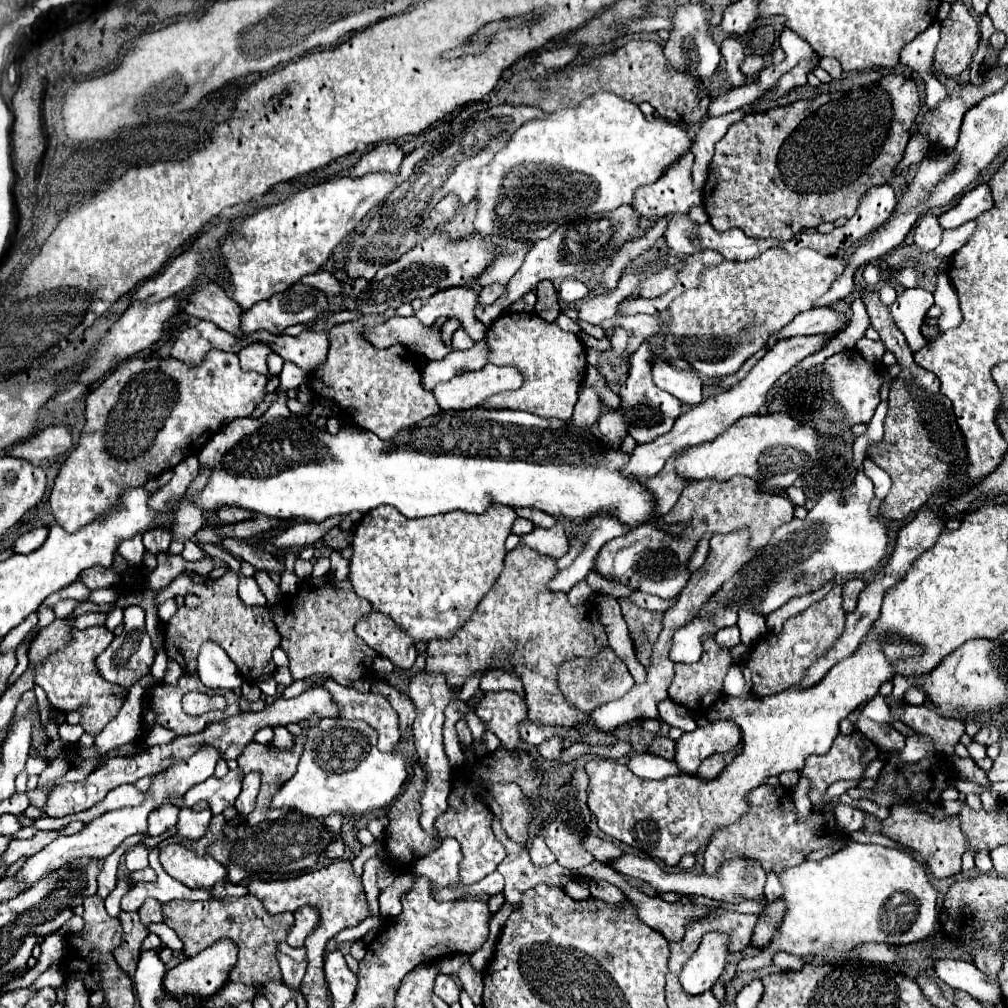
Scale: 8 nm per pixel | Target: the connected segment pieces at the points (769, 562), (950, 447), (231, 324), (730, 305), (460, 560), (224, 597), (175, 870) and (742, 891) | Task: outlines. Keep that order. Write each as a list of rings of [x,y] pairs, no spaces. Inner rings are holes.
[[[857,472],[854,484],[842,492],[826,492],[820,502],[808,512],[804,520],[794,518],[774,532],[774,540],[760,550],[732,580],[728,580],[712,600],[702,608],[700,618],[682,626],[674,634],[670,650],[672,662],[696,662],[702,654],[702,636],[714,634],[724,626],[734,626],[738,610],[746,606],[754,596],[762,596],[758,610],[770,614],[784,606],[790,598],[802,596],[812,590],[820,590],[838,574],[864,574],[874,570],[888,548],[888,528],[878,516],[870,512],[874,500],[874,484]],[[796,576],[802,576],[796,582]],[[764,590],[768,590],[764,594]]]
[[[868,288],[862,290],[860,296],[870,316],[870,326],[876,328],[886,348],[894,352],[898,364],[902,366],[902,372],[898,378],[894,378],[890,388],[890,406],[884,420],[884,440],[880,442],[882,454],[872,456],[872,460],[892,478],[892,488],[880,504],[880,514],[888,520],[902,520],[908,514],[920,510],[930,496],[952,482],[952,464],[966,458],[966,448],[952,412],[952,404],[940,392],[940,380],[914,362],[906,338],[894,324],[888,306],[880,300],[880,294],[874,288]]]
[[[214,282],[200,284],[188,296],[184,312],[190,314],[192,318],[198,318],[198,320],[210,320],[218,328],[222,328],[230,334],[242,336],[242,330],[238,326],[242,308],[238,308],[238,304],[234,300],[230,300],[226,296],[226,292]]]
[[[770,248],[758,258],[746,262],[722,262],[718,268],[708,268],[702,274],[698,288],[678,296],[668,308],[668,332],[664,340],[664,358],[686,358],[686,362],[702,376],[728,376],[752,358],[774,330],[786,326],[796,314],[814,308],[816,300],[826,294],[834,280],[844,272],[844,262],[836,256],[824,256],[810,248],[802,248],[790,256],[784,250]]]
[[[498,504],[490,506],[484,514],[468,514],[468,512],[462,512],[462,510],[454,510],[454,512],[446,512],[446,514],[438,514],[438,516],[428,516],[428,518],[414,518],[414,520],[402,516],[394,506],[378,506],[374,510],[366,512],[364,518],[358,522],[358,528],[356,528],[354,540],[352,540],[354,554],[352,554],[352,560],[350,560],[350,576],[348,578],[352,580],[354,592],[360,598],[366,598],[372,604],[372,608],[376,608],[378,612],[390,616],[398,624],[398,628],[404,630],[410,638],[424,640],[424,642],[430,642],[434,638],[450,638],[474,614],[474,608],[478,606],[478,602],[482,600],[482,596],[486,596],[486,592],[494,586],[494,582],[498,580],[500,572],[504,570],[504,556],[506,556],[504,542],[506,542],[508,534],[512,532],[512,524],[514,524],[516,518],[518,518],[518,514],[514,512],[514,508],[510,508],[510,506],[498,506]]]
[[[226,570],[222,578],[206,578],[204,582],[192,582],[192,576],[180,574],[166,588],[156,592],[155,606],[159,607],[165,601],[176,596],[196,594],[202,604],[194,610],[190,608],[178,608],[178,612],[172,616],[170,622],[164,626],[164,650],[170,660],[178,662],[186,674],[196,671],[196,658],[199,654],[202,642],[218,642],[220,648],[230,656],[230,660],[236,664],[240,676],[244,680],[258,680],[262,674],[274,674],[276,666],[272,662],[272,650],[280,644],[280,634],[270,620],[268,608],[252,608],[246,606],[238,596],[238,574],[232,570]]]
[[[168,844],[160,852],[160,862],[162,868],[174,880],[180,880],[188,888],[210,890],[216,882],[226,878],[226,868],[218,864],[214,858],[210,856],[200,858],[178,844]]]
[[[622,854],[616,860],[610,862],[610,866],[624,874],[624,876],[632,876],[638,880],[648,882],[654,890],[658,892],[678,892],[678,894],[702,894],[708,898],[716,898],[716,900],[724,900],[724,902],[732,902],[732,904],[740,904],[742,900],[758,900],[762,906],[766,906],[764,900],[764,882],[766,882],[766,874],[762,870],[762,866],[756,860],[744,860],[744,858],[736,858],[732,862],[726,862],[716,876],[706,876],[704,872],[694,876],[694,872],[664,872],[662,868],[658,868],[658,864],[654,860],[644,860],[638,858],[634,854]]]

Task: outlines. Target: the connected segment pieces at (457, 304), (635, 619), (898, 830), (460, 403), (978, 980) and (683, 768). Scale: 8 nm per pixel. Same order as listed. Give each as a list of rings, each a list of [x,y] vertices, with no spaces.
[[[448,288],[424,300],[424,306],[414,316],[426,326],[436,324],[440,318],[458,318],[462,322],[462,328],[472,336],[472,340],[480,342],[486,338],[486,326],[474,318],[476,304],[478,290]]]
[[[620,598],[622,616],[628,624],[628,632],[634,640],[634,654],[642,666],[650,664],[654,640],[658,640],[658,632],[662,628],[662,612],[648,612],[636,606],[628,598]]]
[[[894,804],[890,808],[890,816],[880,822],[880,834],[896,840],[898,844],[904,844],[924,856],[924,862],[928,862],[930,872],[936,878],[948,878],[960,872],[960,858],[966,850],[966,836],[962,836],[960,830],[960,820],[956,816],[944,814],[942,808],[938,808],[938,814],[918,810],[916,806],[906,806],[906,804]]]
[[[486,364],[482,370],[454,376],[448,382],[440,382],[432,394],[444,410],[468,410],[482,406],[490,396],[506,390],[518,390],[522,386],[522,374],[514,366]]]
[[[934,960],[934,970],[942,982],[946,982],[954,990],[968,992],[978,1002],[1000,1002],[1000,986],[990,982],[986,974],[982,974],[972,962],[966,960]]]
[[[714,722],[708,726],[700,726],[692,732],[684,732],[682,738],[676,742],[674,764],[680,772],[696,774],[698,764],[714,754],[714,752],[730,752],[740,742],[740,728],[732,722]]]

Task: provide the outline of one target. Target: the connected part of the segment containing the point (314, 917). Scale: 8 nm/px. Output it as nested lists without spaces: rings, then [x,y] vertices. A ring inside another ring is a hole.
[[[300,908],[298,912],[294,912],[294,926],[288,934],[288,944],[292,948],[300,948],[304,946],[304,940],[310,932],[314,932],[314,928],[318,926],[318,912],[314,912],[314,908]]]

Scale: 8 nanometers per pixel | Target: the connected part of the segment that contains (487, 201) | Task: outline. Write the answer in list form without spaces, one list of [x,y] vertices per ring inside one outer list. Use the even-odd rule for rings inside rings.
[[[598,92],[598,94],[594,94],[592,98],[588,98],[586,102],[582,102],[576,108],[560,108],[560,110],[548,114],[544,120],[530,120],[512,134],[510,142],[480,172],[480,186],[478,186],[478,194],[476,194],[476,200],[480,202],[480,210],[478,210],[474,226],[482,236],[506,236],[506,238],[512,238],[512,240],[526,240],[526,242],[536,242],[536,240],[548,238],[562,224],[568,224],[572,220],[578,220],[582,216],[596,214],[596,212],[610,212],[610,210],[616,210],[622,204],[632,204],[634,192],[640,186],[656,182],[666,172],[666,168],[670,168],[680,156],[684,156],[690,150],[690,146],[692,146],[692,138],[684,128],[680,128],[672,122],[666,122],[664,118],[646,120],[644,114],[640,112],[640,108],[634,102],[626,102],[620,96],[610,94],[610,92]]]

